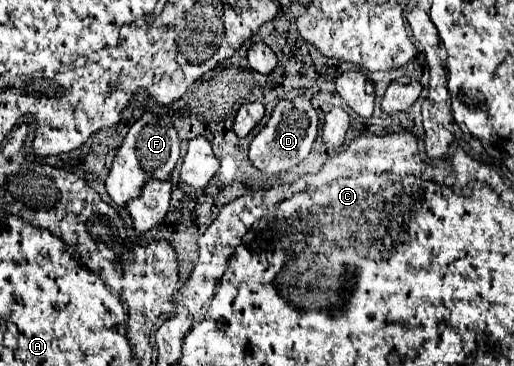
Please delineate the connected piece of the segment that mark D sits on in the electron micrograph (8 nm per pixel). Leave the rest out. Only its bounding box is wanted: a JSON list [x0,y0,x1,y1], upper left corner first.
[249,93,319,175]

